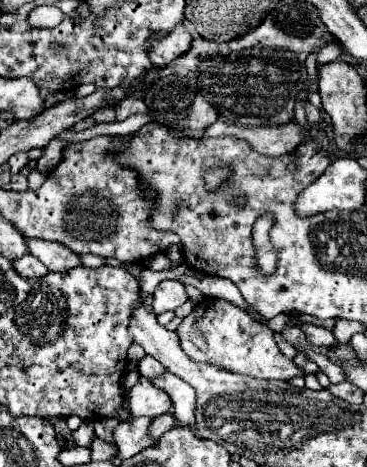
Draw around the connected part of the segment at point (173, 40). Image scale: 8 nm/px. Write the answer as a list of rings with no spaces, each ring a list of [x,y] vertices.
[[[185,21],[183,25],[179,25],[179,29],[175,29],[175,33],[167,35],[167,37],[153,37],[151,39],[151,61],[157,67],[165,67],[171,65],[175,59],[179,59],[181,55],[185,55],[191,47],[193,35],[189,31],[189,23]]]

